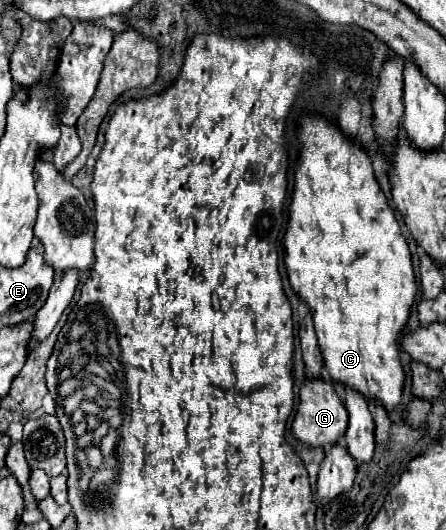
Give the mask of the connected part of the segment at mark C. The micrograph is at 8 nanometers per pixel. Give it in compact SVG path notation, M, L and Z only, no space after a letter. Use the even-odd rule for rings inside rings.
M301 119L299 139L303 141L303 149L295 171L289 225L283 239L285 267L293 291L307 303L313 315L319 349L323 353L323 363L331 381L349 387L345 389L345 407L349 411L349 427L345 433L347 451L357 463L369 463L375 453L375 425L373 415L367 409L367 401L379 401L385 409L395 411L401 407L401 395L405 387L399 339L407 327L417 295L411 251L393 209L375 181L371 159L363 147L355 139L347 139L325 119Z

